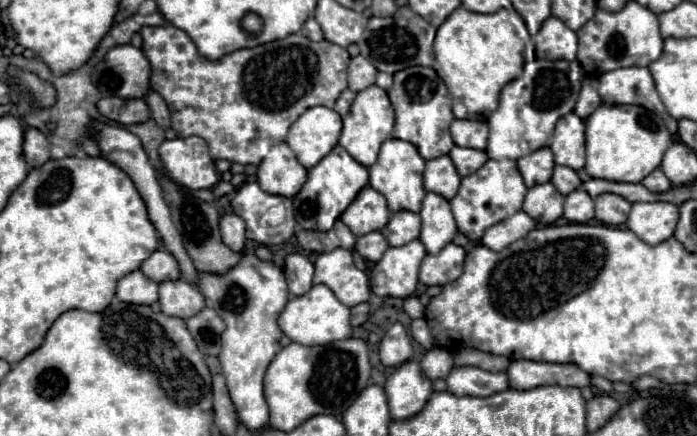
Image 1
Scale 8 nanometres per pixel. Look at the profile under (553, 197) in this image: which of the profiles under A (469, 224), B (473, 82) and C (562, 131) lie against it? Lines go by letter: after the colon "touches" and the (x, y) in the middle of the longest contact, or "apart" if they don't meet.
A: touches (523, 199)
B: apart
C: apart

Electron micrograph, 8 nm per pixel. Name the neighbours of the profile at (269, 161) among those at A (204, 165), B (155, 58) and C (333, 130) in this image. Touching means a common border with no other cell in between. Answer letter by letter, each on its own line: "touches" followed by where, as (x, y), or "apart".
A: apart
B: touches (270, 149)
C: touches (295, 155)

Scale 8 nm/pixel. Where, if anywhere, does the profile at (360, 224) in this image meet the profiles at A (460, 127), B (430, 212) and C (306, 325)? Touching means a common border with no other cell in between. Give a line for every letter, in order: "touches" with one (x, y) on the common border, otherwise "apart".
A: apart
B: apart
C: apart

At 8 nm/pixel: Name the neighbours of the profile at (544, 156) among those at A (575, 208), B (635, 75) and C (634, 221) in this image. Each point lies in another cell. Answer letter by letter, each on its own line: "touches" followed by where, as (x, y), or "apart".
A: apart
B: apart
C: apart

